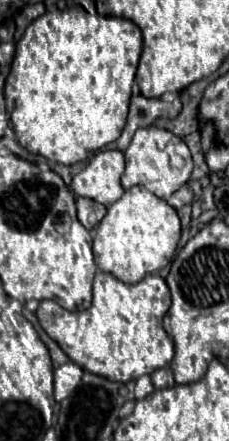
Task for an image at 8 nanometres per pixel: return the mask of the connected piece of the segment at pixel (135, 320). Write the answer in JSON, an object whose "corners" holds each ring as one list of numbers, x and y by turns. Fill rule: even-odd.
{"corners":[[97,271,93,279,93,303,89,309,71,312,61,309,57,301,41,301,35,313,45,333,65,351,65,355,73,363,105,379,127,383,141,375,151,375,153,371,165,367,173,359,173,341,163,329,163,315,167,313,169,307,171,307,171,295,165,279,161,279,159,275,147,275,143,281,127,285,115,279,111,273]]}

